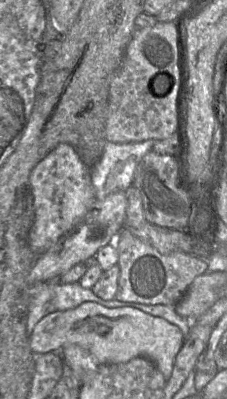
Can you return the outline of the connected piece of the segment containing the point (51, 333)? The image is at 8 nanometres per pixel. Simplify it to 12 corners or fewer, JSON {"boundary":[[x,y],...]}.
{"boundary":[[84,302],[34,327],[34,354],[76,344],[98,364],[143,356],[168,380],[181,330]]}

